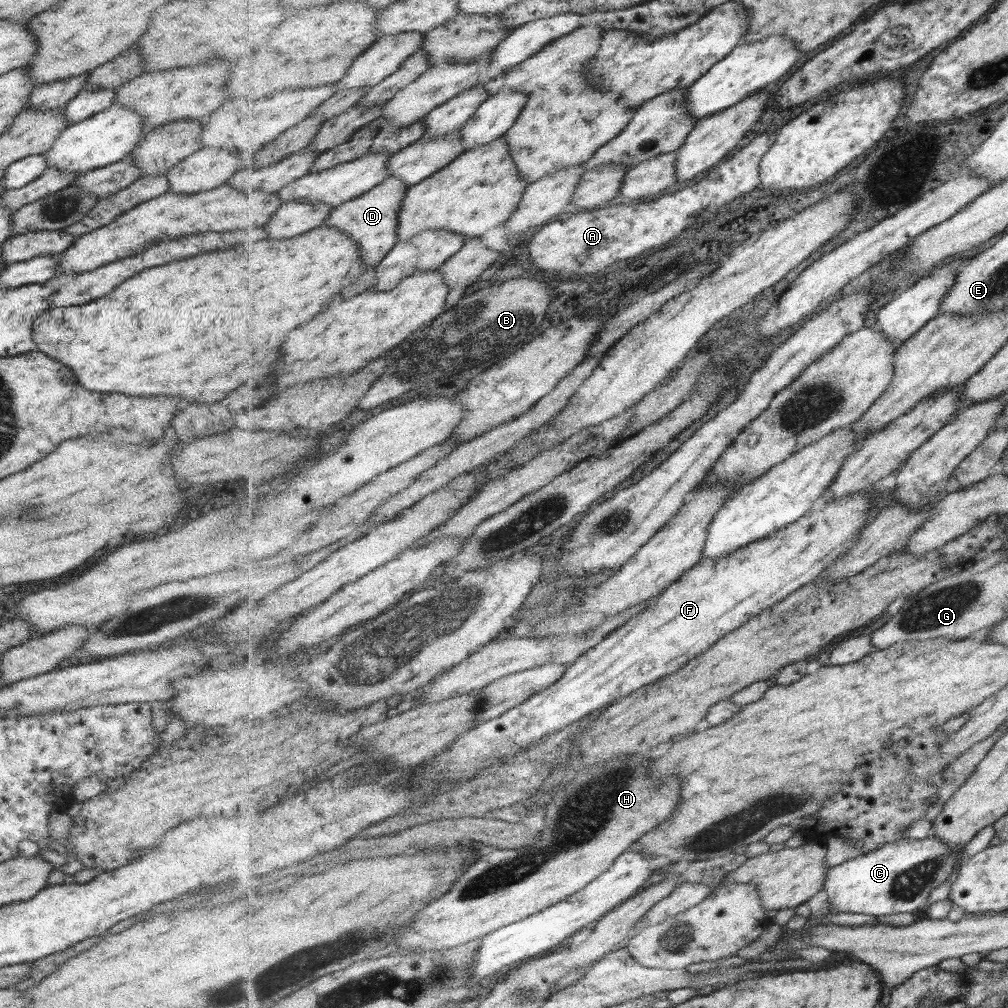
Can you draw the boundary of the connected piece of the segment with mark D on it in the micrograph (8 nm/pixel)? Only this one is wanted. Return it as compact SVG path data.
M387 177L385 182L358 196L359 198L332 209L323 225L337 227L348 234L355 242L358 242L364 265L377 267L398 244L398 218L408 190L410 187L404 183L403 179Z

